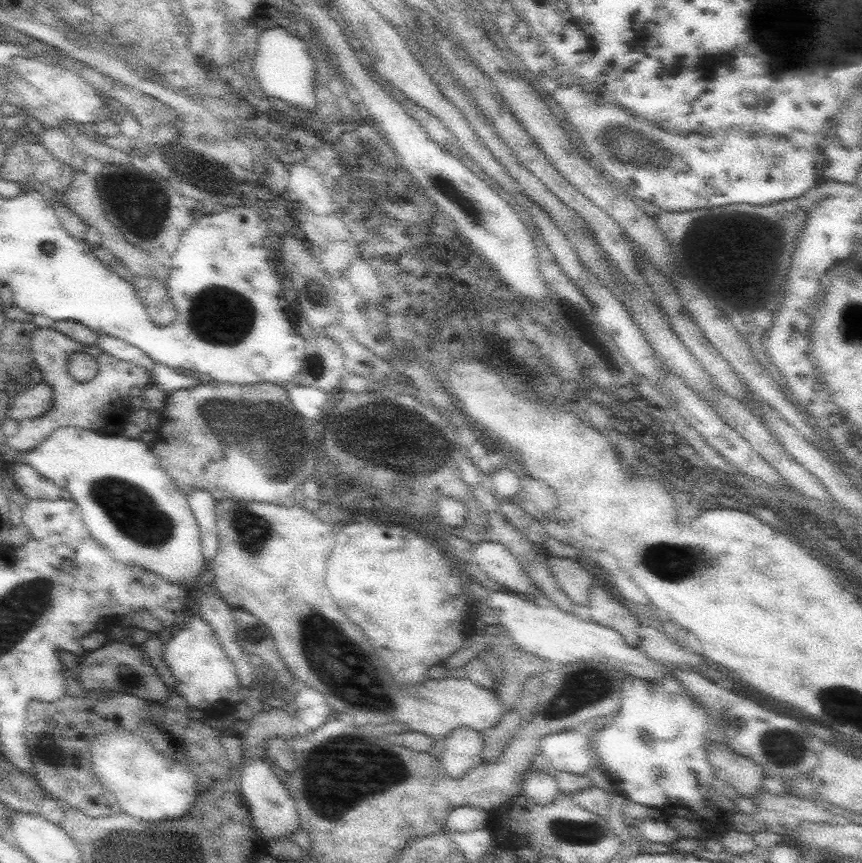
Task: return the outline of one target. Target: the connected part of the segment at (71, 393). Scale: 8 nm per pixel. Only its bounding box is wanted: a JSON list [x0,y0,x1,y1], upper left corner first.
[5,328,151,454]

